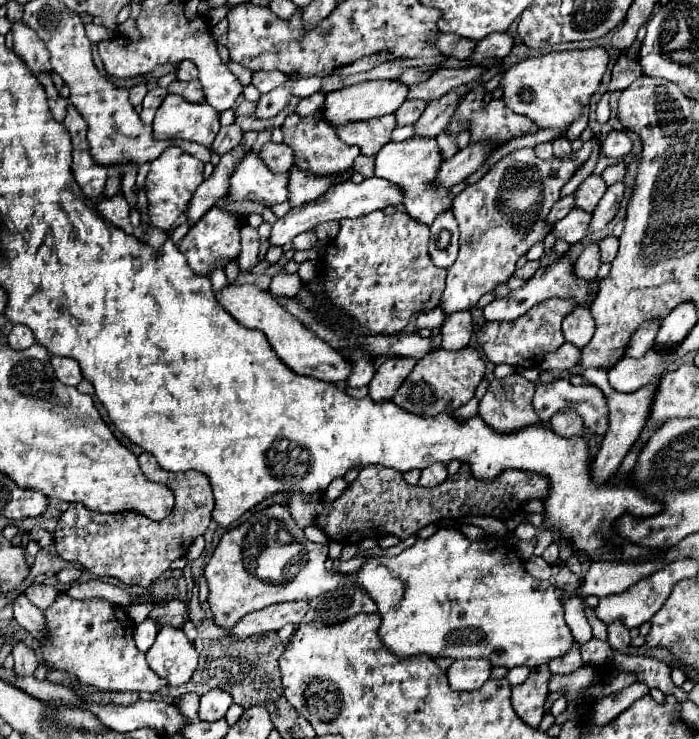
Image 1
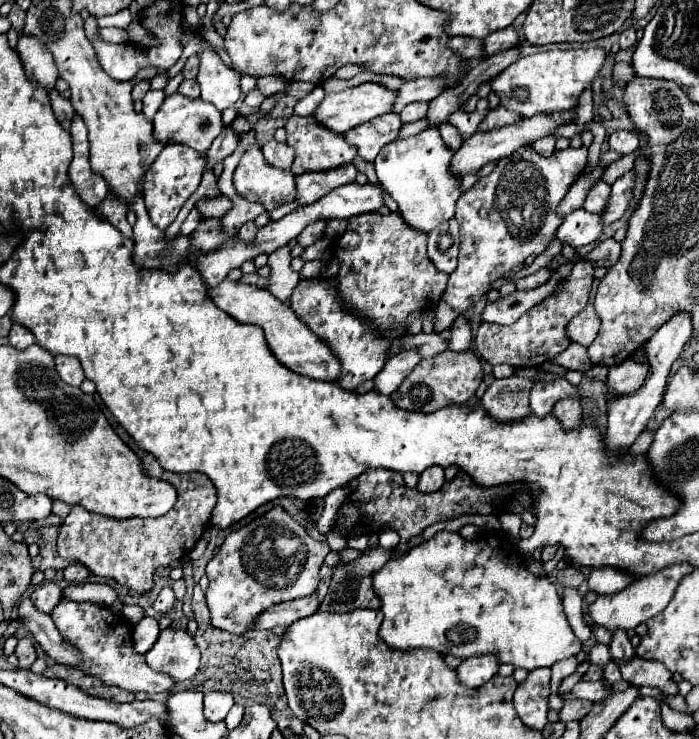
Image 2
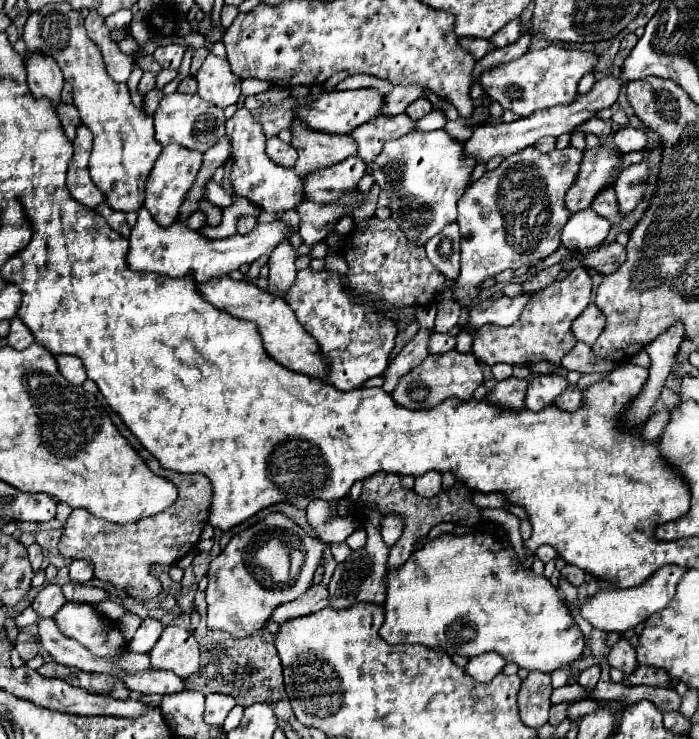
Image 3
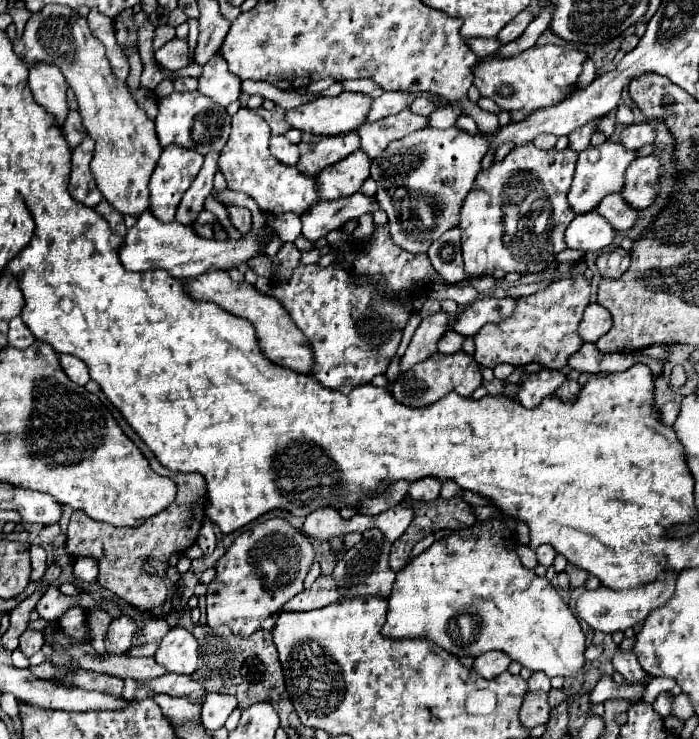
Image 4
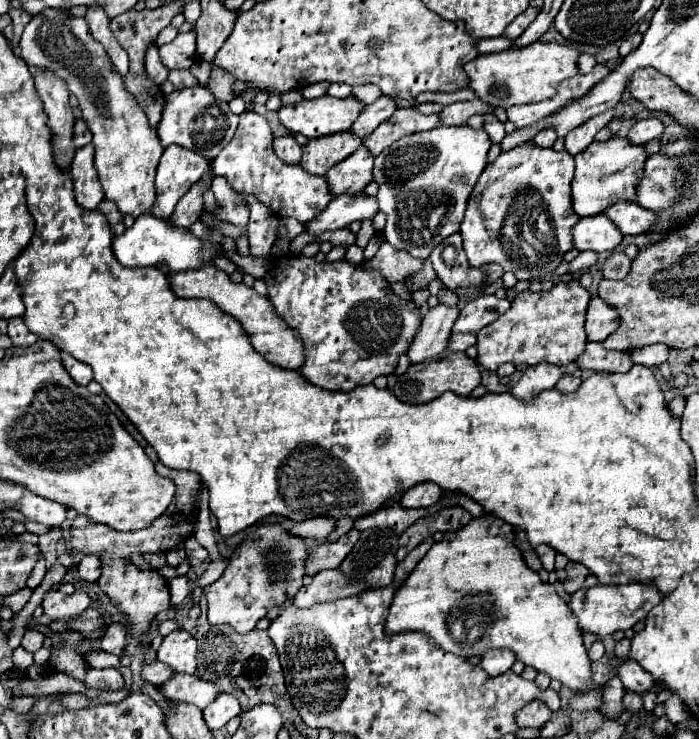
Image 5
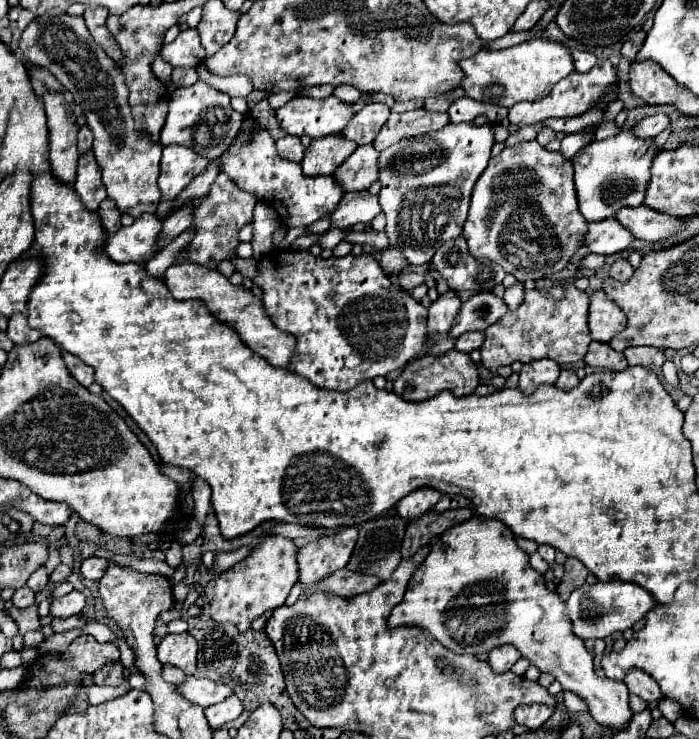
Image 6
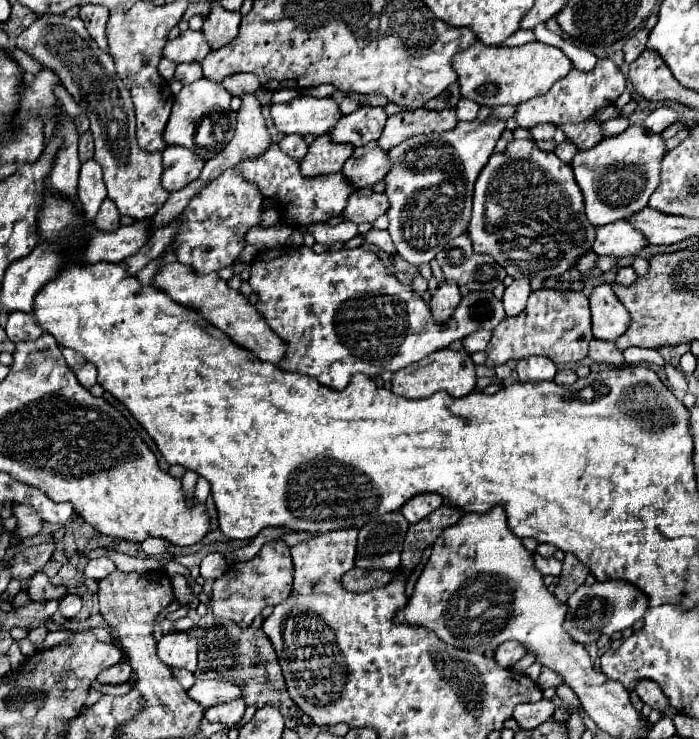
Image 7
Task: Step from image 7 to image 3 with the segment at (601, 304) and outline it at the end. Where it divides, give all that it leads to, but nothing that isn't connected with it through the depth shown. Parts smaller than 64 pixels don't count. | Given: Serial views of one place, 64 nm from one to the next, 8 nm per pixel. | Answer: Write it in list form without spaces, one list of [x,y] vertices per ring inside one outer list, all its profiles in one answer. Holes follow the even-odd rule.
[[[588,304],[588,308],[572,322],[572,334],[576,336],[578,342],[592,346],[600,336],[604,324],[606,324],[604,314],[596,308],[596,304]]]

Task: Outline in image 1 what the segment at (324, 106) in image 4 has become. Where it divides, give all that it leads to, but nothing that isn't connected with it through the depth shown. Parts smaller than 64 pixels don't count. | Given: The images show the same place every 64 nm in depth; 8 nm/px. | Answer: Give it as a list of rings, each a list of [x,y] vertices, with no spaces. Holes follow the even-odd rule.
[[[368,80],[360,84],[352,84],[348,88],[336,90],[326,94],[326,108],[324,118],[332,124],[344,124],[354,120],[370,120],[384,114],[394,114],[406,100],[406,90],[410,86],[402,84],[400,80]]]

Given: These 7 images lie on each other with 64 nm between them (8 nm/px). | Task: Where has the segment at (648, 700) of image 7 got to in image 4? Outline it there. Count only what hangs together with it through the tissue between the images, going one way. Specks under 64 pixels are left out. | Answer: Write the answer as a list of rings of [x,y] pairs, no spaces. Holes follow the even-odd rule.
[[[616,650],[614,652],[614,658],[612,658],[612,666],[616,672],[620,672],[626,682],[634,684],[634,682],[644,682],[644,670],[642,666],[638,666],[638,660],[634,658],[634,652],[632,650]]]

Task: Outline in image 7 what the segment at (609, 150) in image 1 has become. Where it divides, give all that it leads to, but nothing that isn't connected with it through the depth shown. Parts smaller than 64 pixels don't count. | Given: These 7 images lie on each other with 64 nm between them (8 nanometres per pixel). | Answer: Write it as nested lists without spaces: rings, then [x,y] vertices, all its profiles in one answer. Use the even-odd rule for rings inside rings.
[[[662,106],[658,110],[654,110],[646,120],[644,120],[644,126],[646,126],[646,132],[648,134],[660,134],[664,128],[668,128],[670,124],[674,124],[678,118],[676,118],[676,112],[668,106]]]

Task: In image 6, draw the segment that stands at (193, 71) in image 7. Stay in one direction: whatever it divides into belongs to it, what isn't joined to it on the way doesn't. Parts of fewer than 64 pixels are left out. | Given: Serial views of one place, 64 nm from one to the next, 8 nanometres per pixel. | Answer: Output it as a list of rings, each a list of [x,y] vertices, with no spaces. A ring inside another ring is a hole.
[[[174,68],[172,72],[172,84],[174,86],[192,86],[194,82],[198,82],[198,74],[196,68]]]

